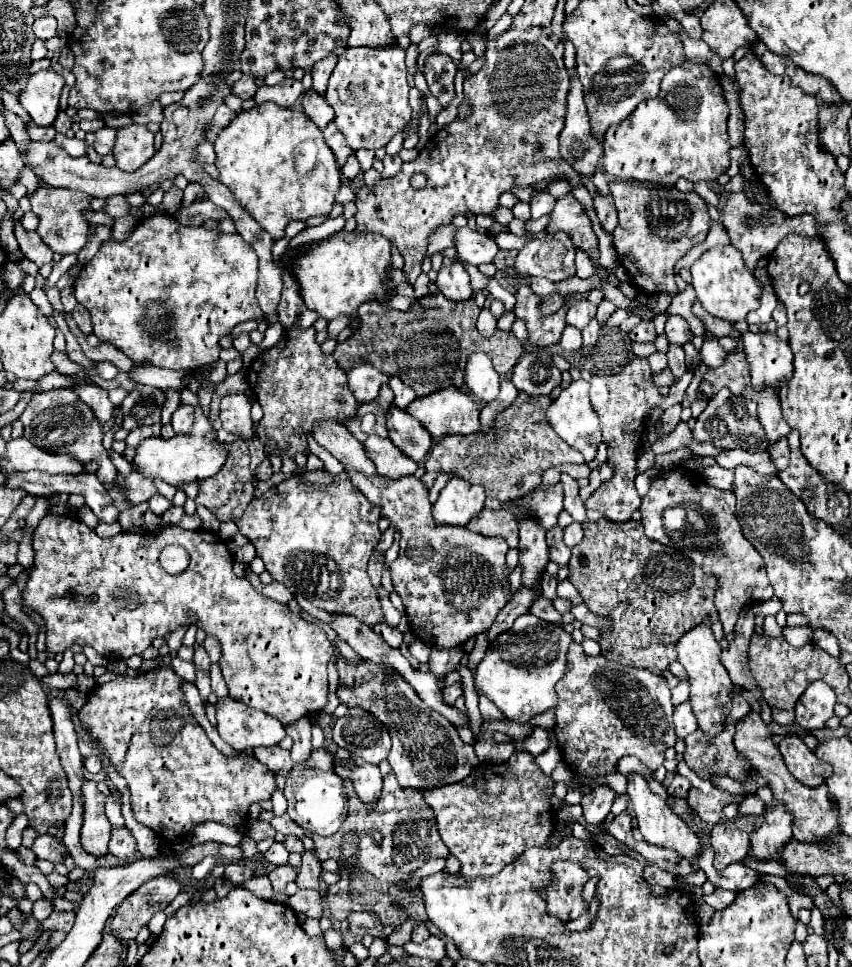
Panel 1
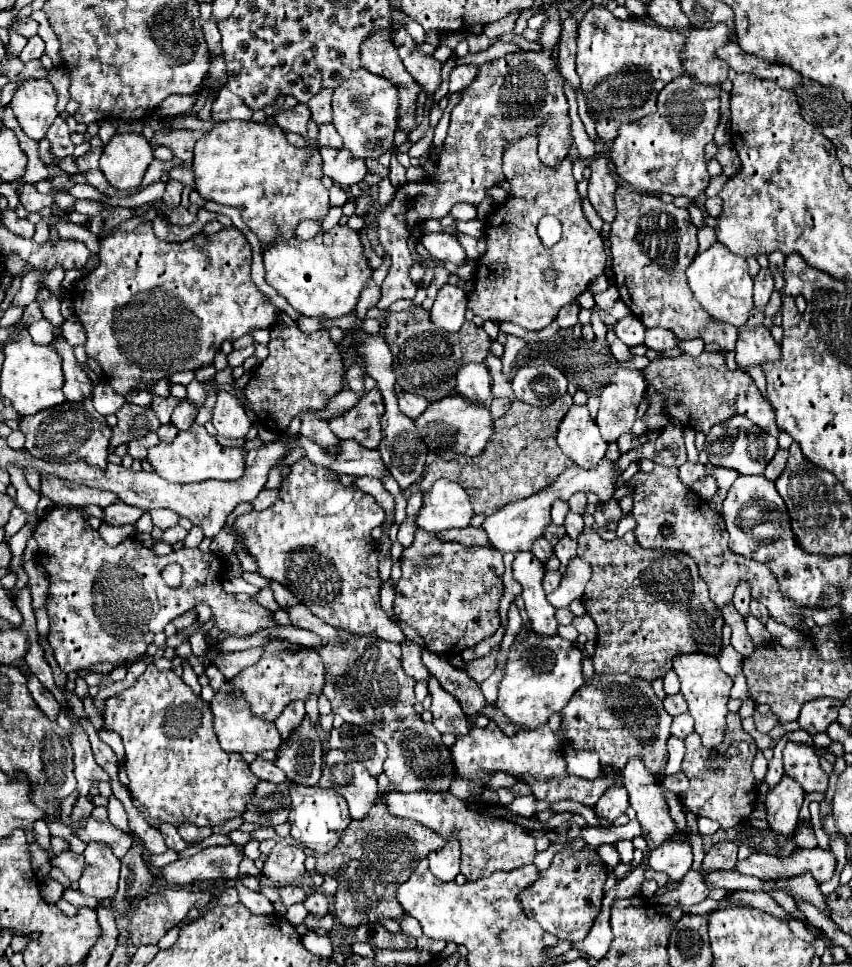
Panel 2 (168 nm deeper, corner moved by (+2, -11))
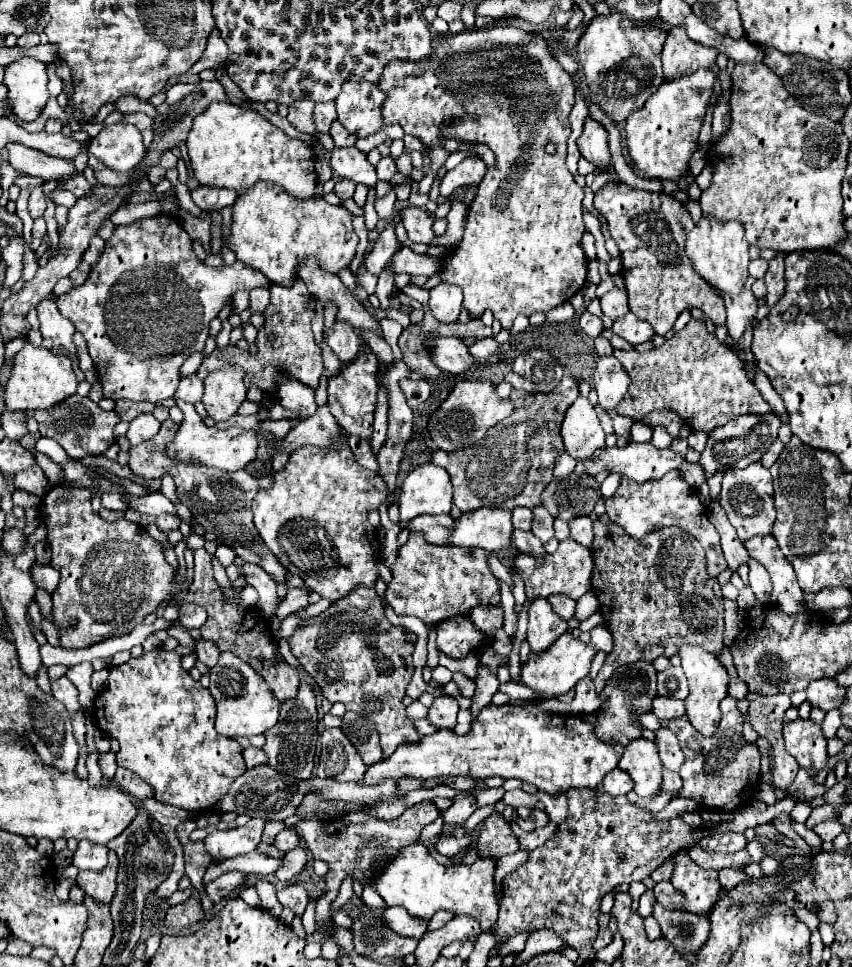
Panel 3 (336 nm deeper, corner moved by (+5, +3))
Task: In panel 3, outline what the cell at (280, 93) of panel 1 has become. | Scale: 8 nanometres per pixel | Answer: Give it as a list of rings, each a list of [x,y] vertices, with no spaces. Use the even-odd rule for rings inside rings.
[[[298,100],[296,104],[290,106],[288,122],[290,122],[296,130],[300,130],[300,132],[314,134],[314,132],[316,132],[316,126],[314,126],[312,112],[314,112],[314,102],[310,102],[310,100]]]

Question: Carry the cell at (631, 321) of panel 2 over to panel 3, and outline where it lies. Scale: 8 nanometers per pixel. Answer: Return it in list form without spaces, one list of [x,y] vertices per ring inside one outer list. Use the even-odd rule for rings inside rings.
[[[612,288],[610,292],[606,292],[600,298],[600,306],[602,306],[602,312],[612,320],[618,320],[630,312],[626,290],[620,290],[620,288]]]

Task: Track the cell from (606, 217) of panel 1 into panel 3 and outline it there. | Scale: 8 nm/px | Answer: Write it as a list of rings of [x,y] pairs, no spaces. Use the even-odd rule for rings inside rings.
[[[590,116],[584,120],[584,130],[578,138],[578,148],[582,156],[590,162],[596,162],[600,168],[610,164],[610,150],[608,150],[608,132],[604,126]]]

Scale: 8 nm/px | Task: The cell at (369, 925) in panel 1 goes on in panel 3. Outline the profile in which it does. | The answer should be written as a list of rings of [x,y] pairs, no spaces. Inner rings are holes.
[[[398,906],[386,908],[382,920],[384,920],[396,934],[402,934],[402,936],[408,936],[408,938],[420,940],[420,938],[428,932],[428,920],[418,920],[418,918],[410,916],[404,908],[398,908]]]

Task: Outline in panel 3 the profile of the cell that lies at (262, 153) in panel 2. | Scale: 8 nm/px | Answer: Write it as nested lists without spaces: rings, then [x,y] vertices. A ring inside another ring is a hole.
[[[230,100],[210,102],[208,108],[194,118],[186,148],[194,176],[202,186],[232,188],[242,194],[256,182],[266,180],[284,186],[296,198],[308,200],[314,196],[318,180],[314,172],[314,150],[302,140],[286,136],[258,112],[232,104]]]

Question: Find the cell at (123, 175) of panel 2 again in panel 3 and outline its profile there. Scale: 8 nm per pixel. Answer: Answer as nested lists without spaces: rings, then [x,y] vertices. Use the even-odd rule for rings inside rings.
[[[104,126],[98,136],[90,138],[88,152],[116,172],[130,172],[144,156],[142,134],[134,126]]]

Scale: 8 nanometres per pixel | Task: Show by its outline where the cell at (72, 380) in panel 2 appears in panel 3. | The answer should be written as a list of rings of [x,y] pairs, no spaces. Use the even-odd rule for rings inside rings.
[[[50,294],[46,296],[40,304],[38,304],[38,318],[40,318],[40,332],[44,338],[50,338],[56,346],[62,346],[66,350],[70,350],[72,354],[76,354],[74,344],[72,344],[72,334],[74,324],[70,324],[70,320],[66,320],[58,308],[56,308],[56,298]]]

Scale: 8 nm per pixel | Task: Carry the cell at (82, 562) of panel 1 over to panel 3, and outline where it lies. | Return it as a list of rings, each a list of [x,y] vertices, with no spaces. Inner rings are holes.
[[[70,484],[56,486],[44,496],[40,512],[46,520],[48,542],[52,546],[50,566],[54,566],[62,576],[56,592],[52,594],[54,616],[56,622],[60,622],[62,648],[88,648],[106,638],[130,634],[136,624],[152,614],[164,600],[172,598],[170,592],[176,570],[164,560],[160,544],[140,524],[128,522],[124,518],[116,522],[106,522],[98,512],[92,510],[88,488],[78,488]]]

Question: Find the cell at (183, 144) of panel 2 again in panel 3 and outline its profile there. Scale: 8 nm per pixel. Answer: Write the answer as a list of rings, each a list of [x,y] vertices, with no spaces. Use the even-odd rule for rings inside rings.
[[[128,114],[128,116],[124,116],[122,120],[120,120],[122,124],[132,124],[132,126],[136,126],[140,132],[142,132],[142,136],[144,136],[144,144],[146,146],[150,146],[150,140],[152,140],[152,118],[150,116],[146,116],[146,114]]]

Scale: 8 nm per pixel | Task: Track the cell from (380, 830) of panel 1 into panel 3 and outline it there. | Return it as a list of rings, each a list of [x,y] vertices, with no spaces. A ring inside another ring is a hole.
[[[420,802],[412,808],[408,808],[400,818],[396,820],[380,820],[374,816],[368,816],[364,812],[350,812],[346,816],[338,816],[332,822],[324,824],[320,820],[304,820],[296,826],[298,834],[304,838],[304,844],[312,852],[314,858],[328,862],[328,874],[326,874],[326,890],[316,902],[316,922],[332,922],[330,904],[334,902],[340,884],[346,876],[352,876],[354,880],[366,884],[366,880],[380,872],[380,868],[394,858],[394,854],[414,844],[420,838],[420,830],[434,822],[438,818],[438,808],[432,802]]]

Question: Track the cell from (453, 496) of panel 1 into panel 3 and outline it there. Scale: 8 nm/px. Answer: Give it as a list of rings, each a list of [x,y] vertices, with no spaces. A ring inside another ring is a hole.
[[[436,464],[418,466],[402,482],[398,508],[402,522],[420,514],[448,514],[452,508],[452,482],[448,472]]]

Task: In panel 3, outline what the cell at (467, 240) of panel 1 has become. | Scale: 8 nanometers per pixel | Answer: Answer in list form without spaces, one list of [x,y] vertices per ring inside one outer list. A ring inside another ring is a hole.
[[[406,206],[398,212],[400,222],[404,224],[408,238],[412,242],[420,242],[420,244],[428,244],[434,238],[434,230],[432,230],[432,216],[424,210],[424,208],[416,208],[416,206]]]

